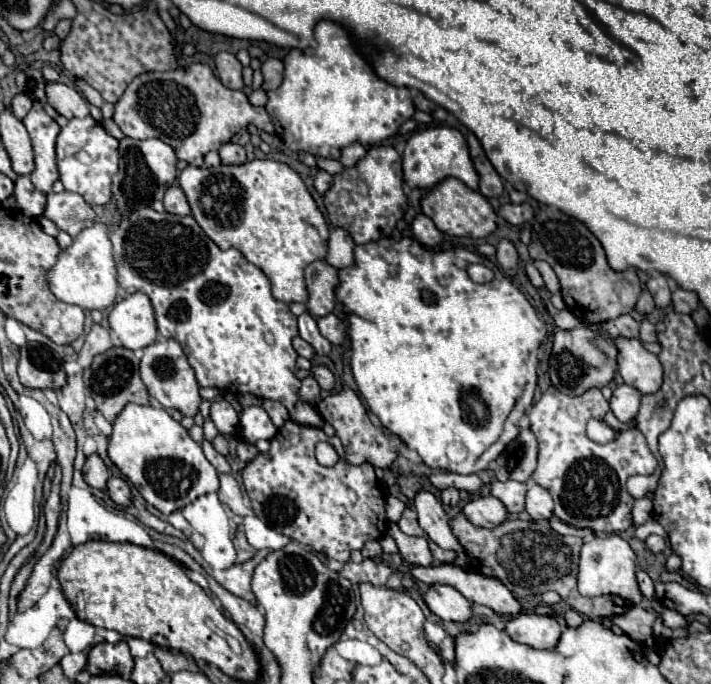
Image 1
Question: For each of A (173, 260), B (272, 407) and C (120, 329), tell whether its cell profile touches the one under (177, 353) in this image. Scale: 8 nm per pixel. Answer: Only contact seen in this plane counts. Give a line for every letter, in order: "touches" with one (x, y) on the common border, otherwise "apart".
A: touches (186, 357)
B: apart
C: touches (150, 344)

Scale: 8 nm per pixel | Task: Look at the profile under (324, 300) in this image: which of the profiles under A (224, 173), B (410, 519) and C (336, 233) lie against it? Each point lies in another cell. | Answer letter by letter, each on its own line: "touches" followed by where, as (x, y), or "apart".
A: touches (304, 278)
B: apart
C: touches (330, 264)

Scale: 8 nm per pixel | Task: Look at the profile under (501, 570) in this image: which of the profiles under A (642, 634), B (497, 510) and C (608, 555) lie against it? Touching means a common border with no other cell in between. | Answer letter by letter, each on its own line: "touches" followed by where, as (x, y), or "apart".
A: touches (621, 612)
B: touches (482, 526)
C: touches (593, 596)

